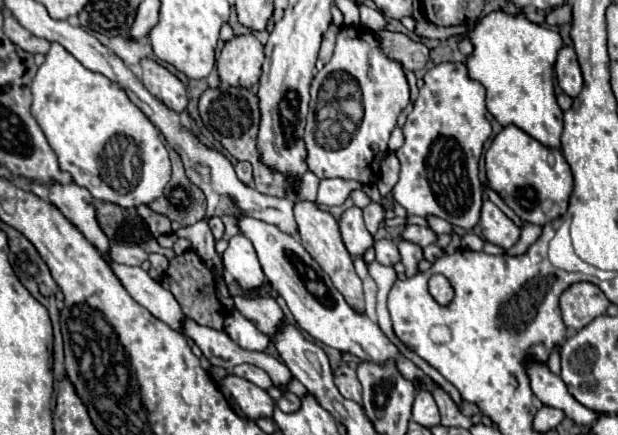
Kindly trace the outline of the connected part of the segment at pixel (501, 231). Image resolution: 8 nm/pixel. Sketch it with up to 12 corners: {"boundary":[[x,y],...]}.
{"boundary":[[490,200],[482,204],[484,240],[512,248],[520,228]]}

